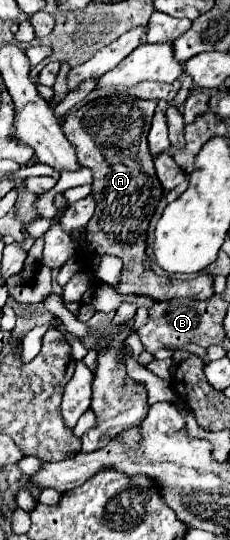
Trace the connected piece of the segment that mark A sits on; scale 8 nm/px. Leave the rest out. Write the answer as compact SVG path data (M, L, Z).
M103 96L91 104L65 116L63 132L77 148L77 160L81 166L93 170L93 196L97 200L97 210L87 224L89 244L85 254L93 256L119 256L125 264L121 284L117 292L143 290L143 294L159 300L171 298L199 298L207 300L213 296L213 276L197 274L187 278L167 278L157 276L145 254L147 226L153 210L163 196L163 188L155 178L153 158L147 146L147 132L151 128L151 118L157 102L139 100L133 96Z

